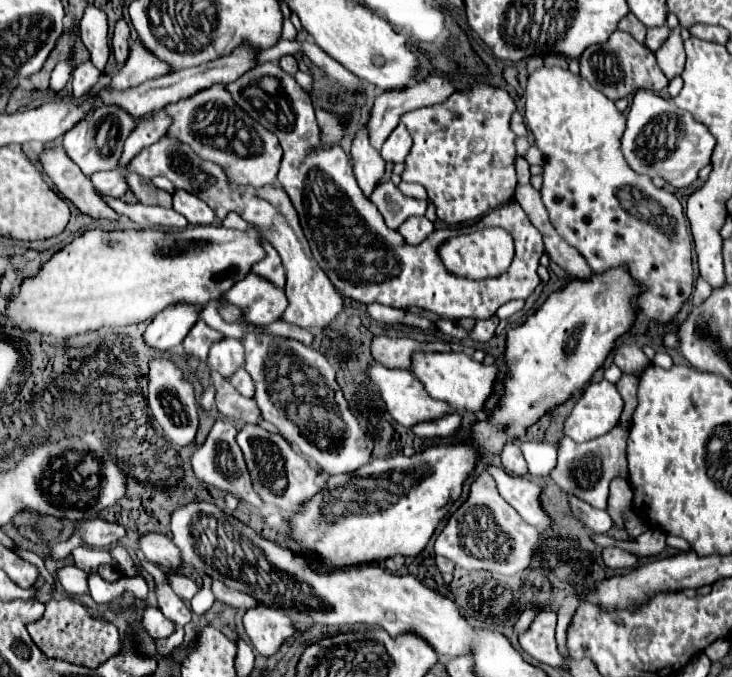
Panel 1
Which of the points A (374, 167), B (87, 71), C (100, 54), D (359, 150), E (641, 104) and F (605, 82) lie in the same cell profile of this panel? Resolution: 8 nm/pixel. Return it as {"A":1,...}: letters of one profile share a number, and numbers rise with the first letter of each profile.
{"A":1,"B":2,"C":3,"D":1,"E":4,"F":5}

